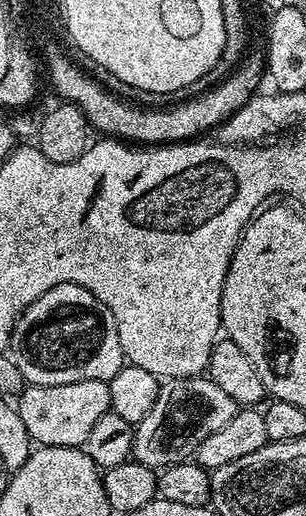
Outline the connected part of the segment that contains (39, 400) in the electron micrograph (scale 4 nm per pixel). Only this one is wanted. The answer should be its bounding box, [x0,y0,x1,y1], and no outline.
[18,379,111,449]

